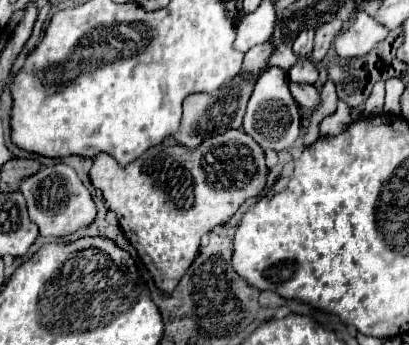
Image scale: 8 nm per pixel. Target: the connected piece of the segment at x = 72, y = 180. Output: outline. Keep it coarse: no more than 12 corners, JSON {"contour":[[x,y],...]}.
{"contour":[[67,164],[23,180],[41,236],[69,236],[97,216]]}

